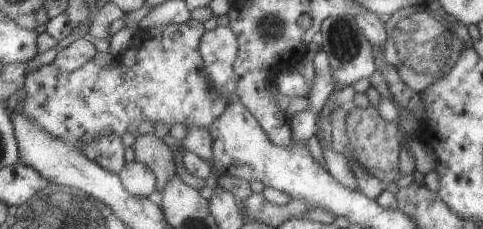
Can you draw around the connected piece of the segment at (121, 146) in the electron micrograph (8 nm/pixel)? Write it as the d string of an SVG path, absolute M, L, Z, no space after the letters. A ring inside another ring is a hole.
M107 135L85 147L85 155L112 173L120 174L127 164L127 144L122 137Z

